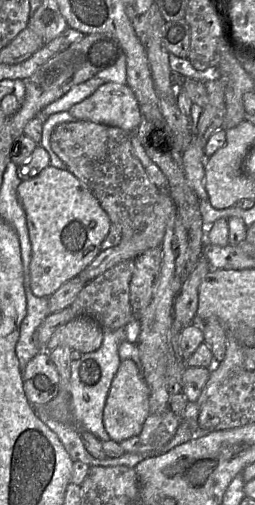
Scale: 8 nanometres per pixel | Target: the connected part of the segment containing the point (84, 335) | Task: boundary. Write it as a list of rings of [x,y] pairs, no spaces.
[[[77,315],[62,326],[46,346],[48,351],[64,345],[82,354],[94,352],[103,341],[102,327],[90,316]]]

